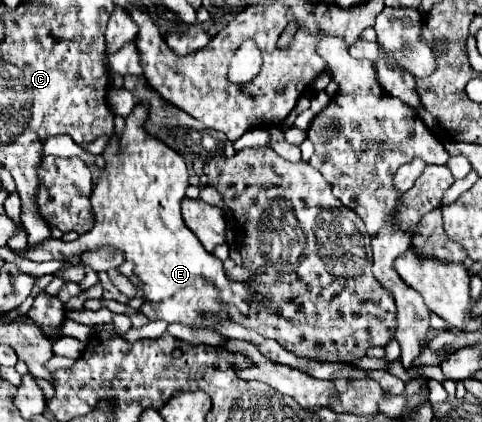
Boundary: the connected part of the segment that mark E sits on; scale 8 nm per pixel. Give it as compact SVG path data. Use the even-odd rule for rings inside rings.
M135 105L133 113L125 119L125 131L121 137L113 137L103 157L107 161L97 181L91 205L95 213L95 225L89 233L83 233L75 241L51 239L39 247L25 249L23 255L31 261L65 261L67 257L81 257L97 247L113 247L125 255L125 261L135 263L137 287L143 291L141 313L147 319L163 319L167 323L185 323L193 329L215 331L207 315L219 321L233 321L225 311L225 305L237 307L243 317L249 315L251 303L261 303L263 295L251 291L243 281L233 281L223 271L223 263L207 253L199 239L187 229L181 217L181 201L189 187L189 173L185 161L145 133L143 123L147 119L145 105Z

